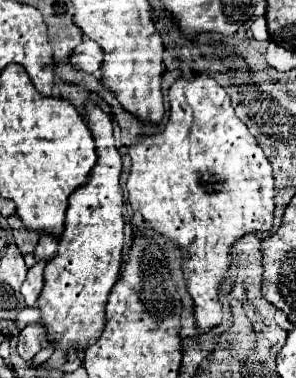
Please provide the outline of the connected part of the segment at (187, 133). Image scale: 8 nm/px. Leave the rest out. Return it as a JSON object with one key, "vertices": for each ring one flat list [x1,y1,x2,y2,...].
{"vertices":[[197,73,189,79,179,77,169,87,169,103,169,119,163,123,163,129,153,135,141,135,133,145,129,145,133,161,127,179,129,203,155,231,183,249,183,271,187,273,187,291,195,301,195,319,203,331,209,331,221,323,221,303,217,293,223,277,227,277,229,245,245,233,267,231,273,223,273,173,263,149,237,119,229,95,213,77,205,73]]}

